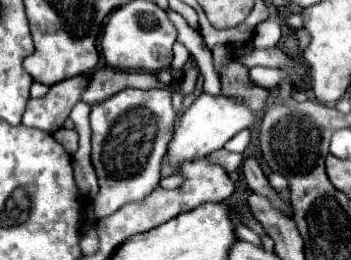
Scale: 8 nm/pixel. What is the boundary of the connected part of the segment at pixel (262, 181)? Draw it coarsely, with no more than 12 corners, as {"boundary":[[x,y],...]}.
{"boundary":[[257,159],[243,161],[247,185],[267,197],[275,209],[293,217],[293,207],[285,203],[269,185]]}

